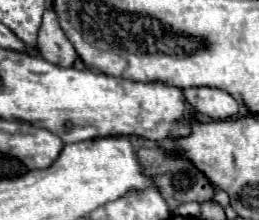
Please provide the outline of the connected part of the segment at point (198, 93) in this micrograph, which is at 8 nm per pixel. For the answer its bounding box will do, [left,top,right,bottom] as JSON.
[182,87,238,119]

